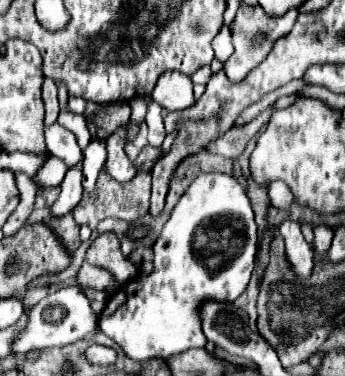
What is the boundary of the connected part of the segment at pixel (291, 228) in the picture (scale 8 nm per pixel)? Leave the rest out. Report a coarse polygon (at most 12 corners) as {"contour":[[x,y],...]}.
{"contour":[[298,221],[280,223],[286,257],[300,277],[310,277],[314,251]]}

